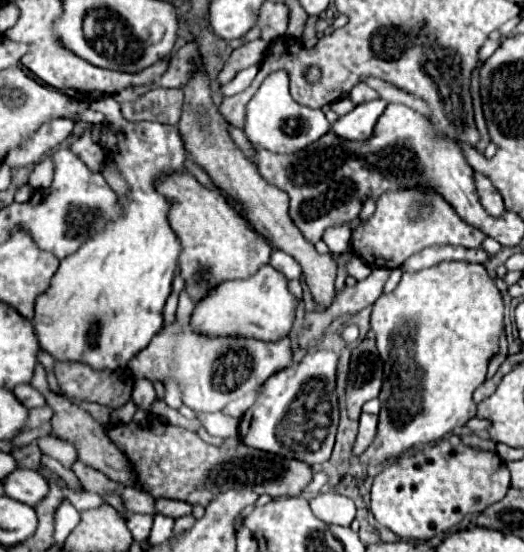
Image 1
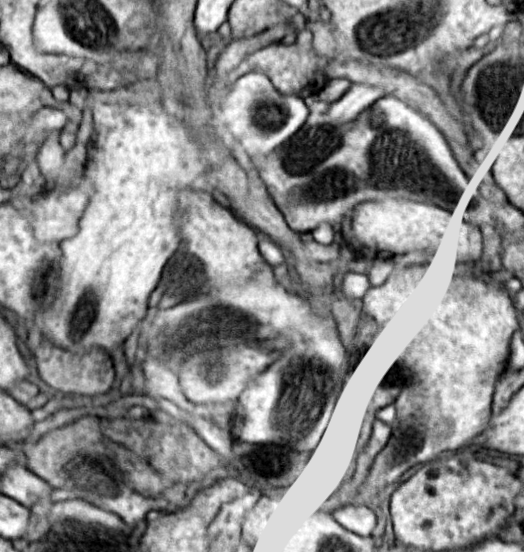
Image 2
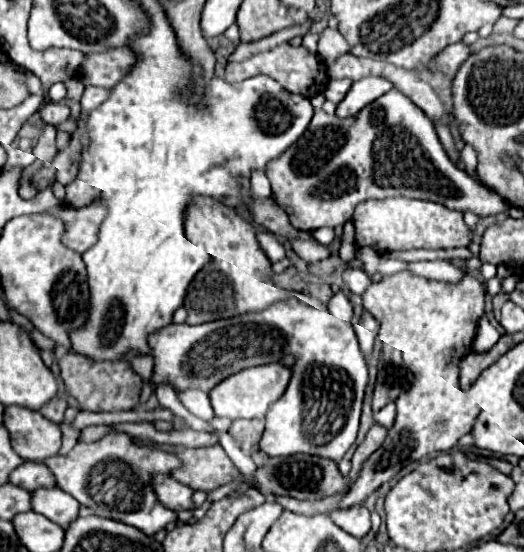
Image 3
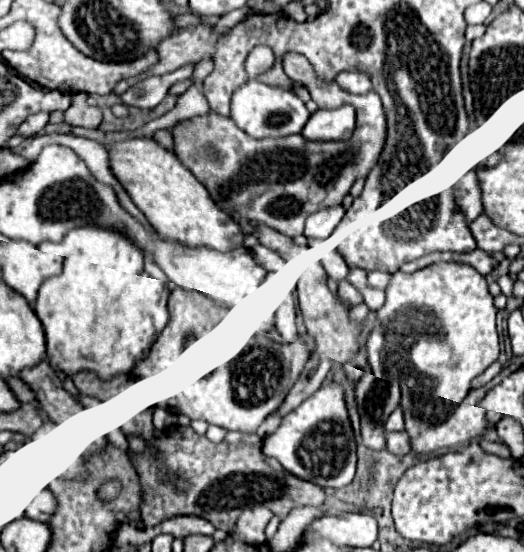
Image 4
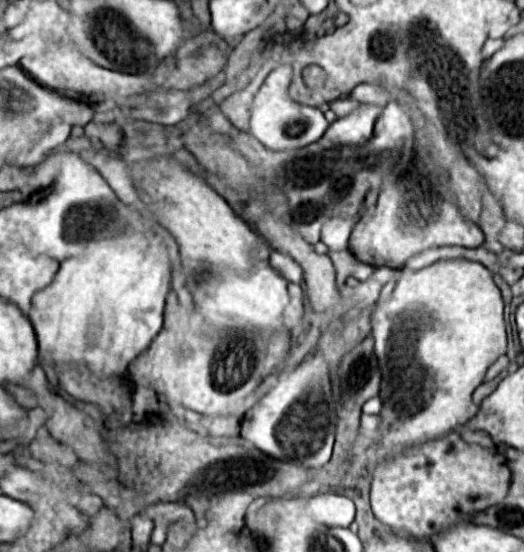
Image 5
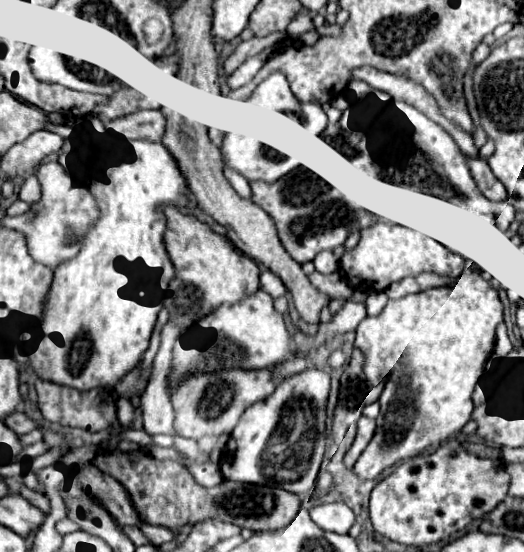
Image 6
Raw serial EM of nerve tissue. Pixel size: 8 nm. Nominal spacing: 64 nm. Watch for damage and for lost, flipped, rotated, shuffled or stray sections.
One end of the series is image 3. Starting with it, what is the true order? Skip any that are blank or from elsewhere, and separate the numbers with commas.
3, 2, 6, 1, 5, 4

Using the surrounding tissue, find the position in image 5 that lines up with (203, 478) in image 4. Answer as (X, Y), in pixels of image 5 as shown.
(185, 467)

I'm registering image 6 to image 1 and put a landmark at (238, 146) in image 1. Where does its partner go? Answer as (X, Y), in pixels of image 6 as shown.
(223, 171)

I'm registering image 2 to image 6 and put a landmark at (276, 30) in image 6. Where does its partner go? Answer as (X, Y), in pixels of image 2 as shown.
(256, 24)

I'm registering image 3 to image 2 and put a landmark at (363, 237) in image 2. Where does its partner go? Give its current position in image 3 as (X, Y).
(363, 235)

